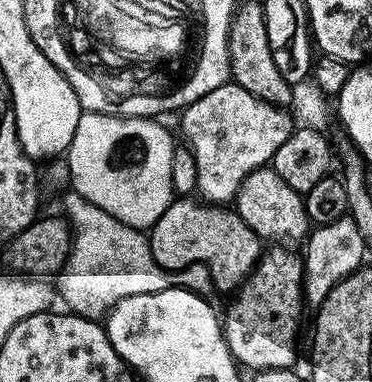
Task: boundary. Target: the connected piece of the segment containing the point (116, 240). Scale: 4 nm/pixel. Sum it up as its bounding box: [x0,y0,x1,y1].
[56,192,215,319]

